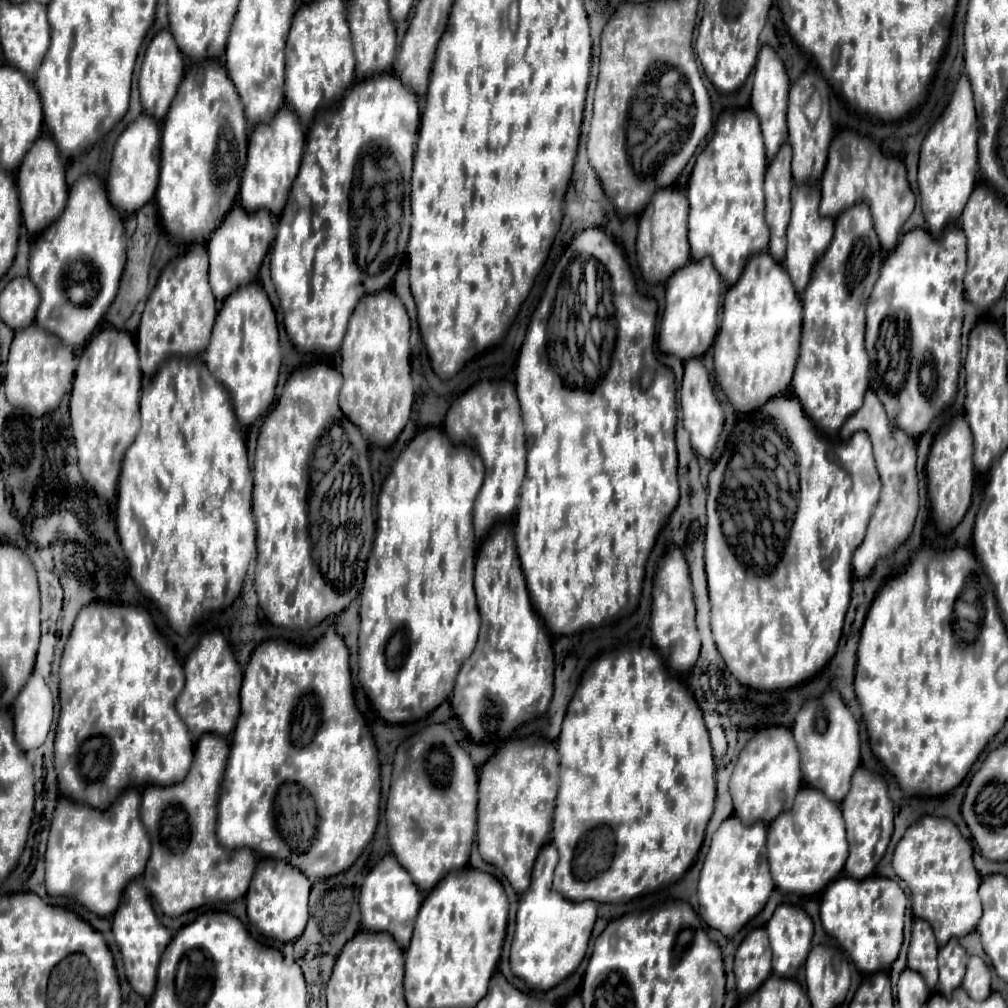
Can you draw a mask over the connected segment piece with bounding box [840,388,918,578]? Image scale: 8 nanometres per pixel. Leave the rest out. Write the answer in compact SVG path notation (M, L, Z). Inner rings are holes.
M872 388L866 390L862 408L844 422L840 436L842 440L848 440L858 430L866 430L872 438L876 468L882 480L880 504L868 524L862 544L854 550L854 558L852 558L856 578L864 578L872 572L878 558L892 554L910 536L914 518L918 514L918 476L916 476L916 440L908 436L902 428L894 426L894 422L886 414L884 404L878 400Z

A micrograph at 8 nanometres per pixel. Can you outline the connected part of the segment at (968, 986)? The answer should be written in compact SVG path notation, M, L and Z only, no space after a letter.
M970 956L968 966L966 966L966 976L962 982L962 988L974 998L974 1000L984 1000L990 992L990 968L980 956Z

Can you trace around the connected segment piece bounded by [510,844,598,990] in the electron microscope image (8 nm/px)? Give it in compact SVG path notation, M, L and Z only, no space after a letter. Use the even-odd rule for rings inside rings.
M546 844L540 850L540 856L534 864L530 888L524 894L520 894L516 932L512 940L510 964L514 974L520 976L530 988L538 990L548 990L556 986L578 968L578 964L586 954L592 926L596 922L598 902L594 900L572 902L550 890L556 864L558 864L558 850L554 844ZM586 902L594 902L594 906L588 906Z

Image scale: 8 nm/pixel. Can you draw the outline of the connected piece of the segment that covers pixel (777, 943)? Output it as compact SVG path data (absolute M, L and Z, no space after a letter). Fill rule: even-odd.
M780 904L766 924L772 944L772 970L778 976L794 978L812 946L812 918L794 904Z

